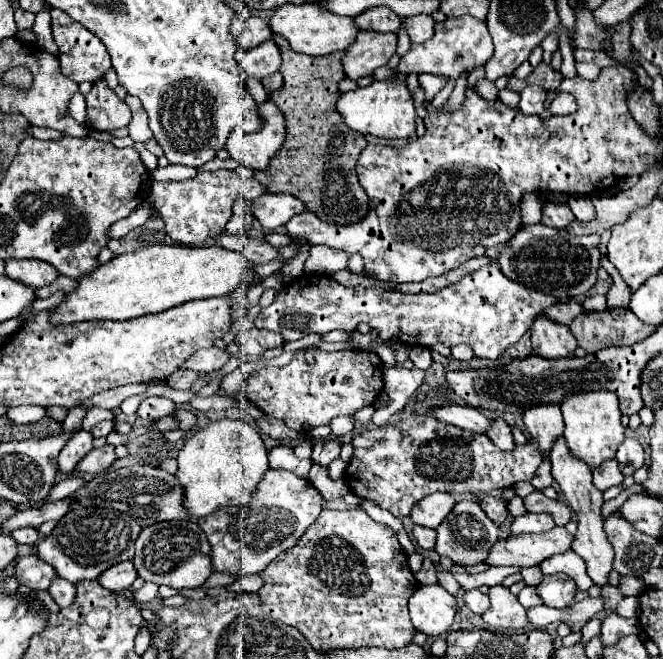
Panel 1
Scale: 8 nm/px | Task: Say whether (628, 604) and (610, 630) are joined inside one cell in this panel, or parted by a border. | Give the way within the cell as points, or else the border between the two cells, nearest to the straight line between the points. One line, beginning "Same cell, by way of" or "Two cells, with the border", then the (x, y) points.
Two cells, with the border (616, 612), (618, 615), (626, 617), (626, 619), (637, 618)

